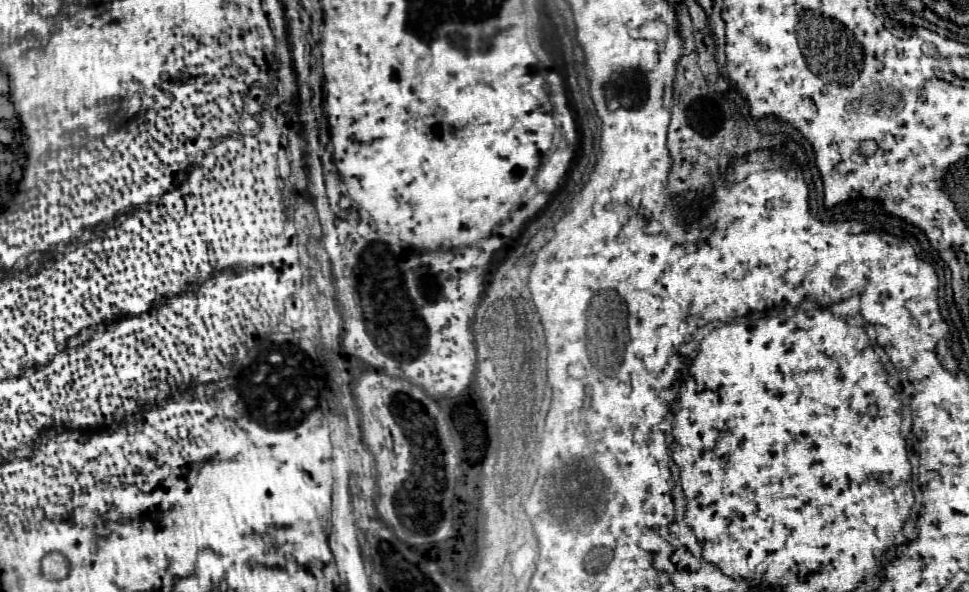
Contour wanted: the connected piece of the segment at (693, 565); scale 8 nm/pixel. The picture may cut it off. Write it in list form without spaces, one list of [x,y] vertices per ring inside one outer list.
[[[675,552],[673,560],[679,564],[679,566],[687,566],[691,570],[697,570],[699,568],[699,558],[695,558],[693,554],[689,552]]]

